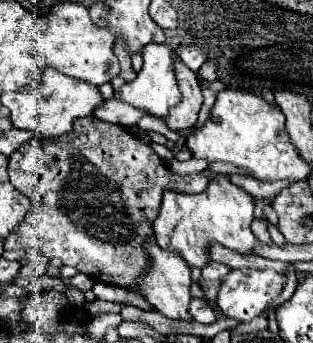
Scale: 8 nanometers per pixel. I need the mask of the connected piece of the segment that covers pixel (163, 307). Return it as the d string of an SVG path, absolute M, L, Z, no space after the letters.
M154 240L146 244L146 250L150 250L152 264L150 264L150 274L146 274L146 278L142 278L142 296L166 318L190 322L192 320L192 314L188 312L188 306L192 300L190 266L186 266L186 262L182 262L182 258L178 258L178 254L166 254L166 250L162 250Z

